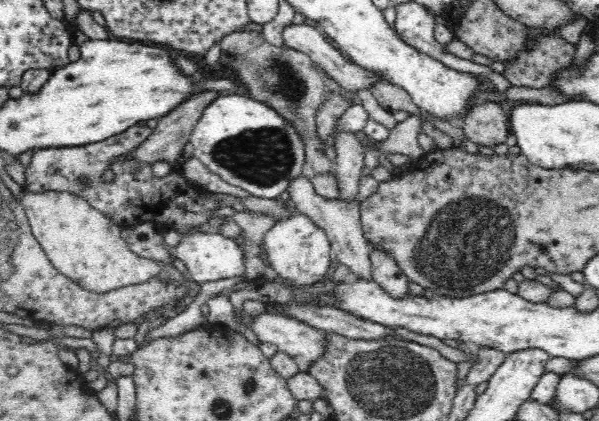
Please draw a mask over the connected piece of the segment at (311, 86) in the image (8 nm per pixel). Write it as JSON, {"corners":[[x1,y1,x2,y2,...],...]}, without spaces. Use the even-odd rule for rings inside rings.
{"corners":[[235,31,220,39,221,56,219,63,227,70,233,71,239,81,243,81,249,89,253,99,272,107,283,120,289,121,297,128,305,143,306,161,311,163,318,174,332,171,333,162,329,160,326,149,329,146,321,144,317,138,316,115,322,105,323,93,327,92,326,86,319,73,313,69,313,61,305,53,296,51,287,46,279,49,270,45,261,33,240,33]]}

